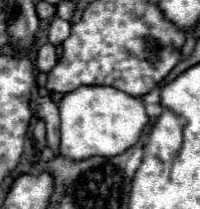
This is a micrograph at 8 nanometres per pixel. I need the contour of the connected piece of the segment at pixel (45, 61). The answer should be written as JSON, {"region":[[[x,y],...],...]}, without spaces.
{"region":[[[46,43],[46,45],[42,45],[42,47],[38,49],[36,67],[38,67],[38,71],[48,73],[54,65],[56,65],[56,49],[54,49],[50,43]]]}

